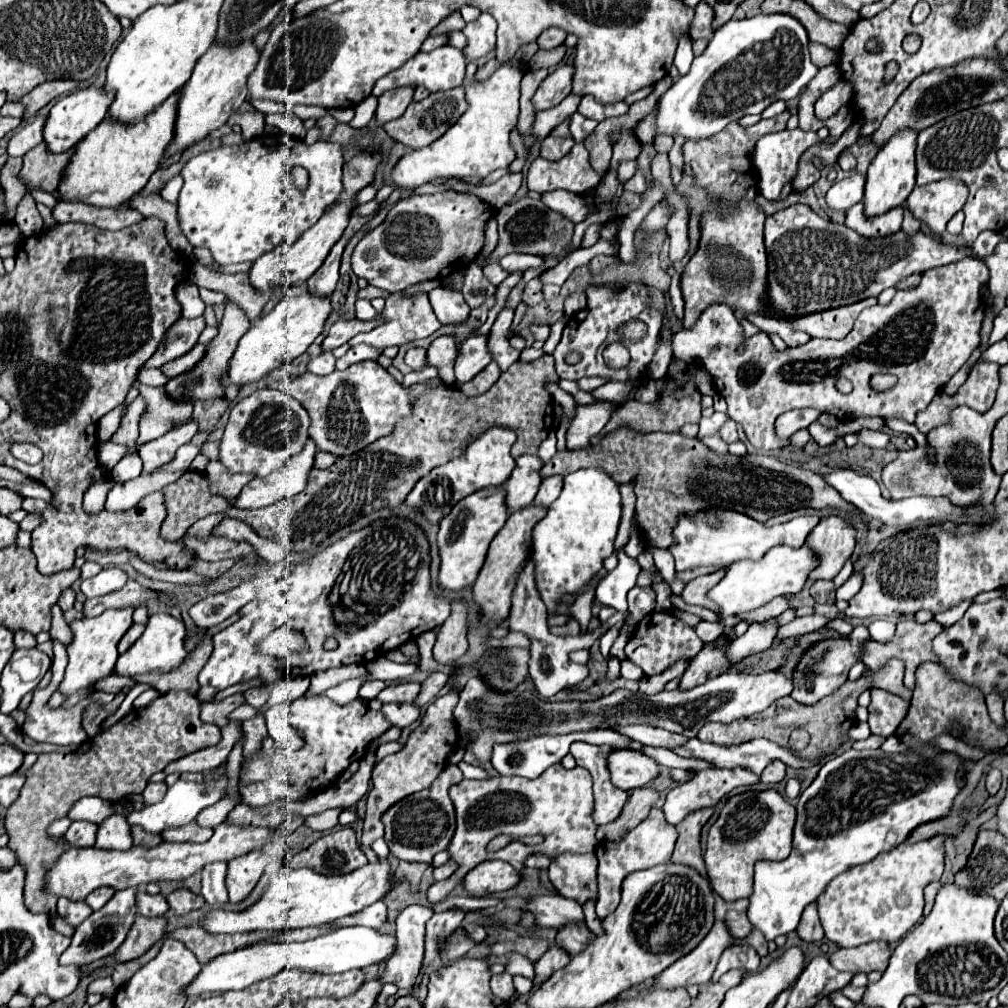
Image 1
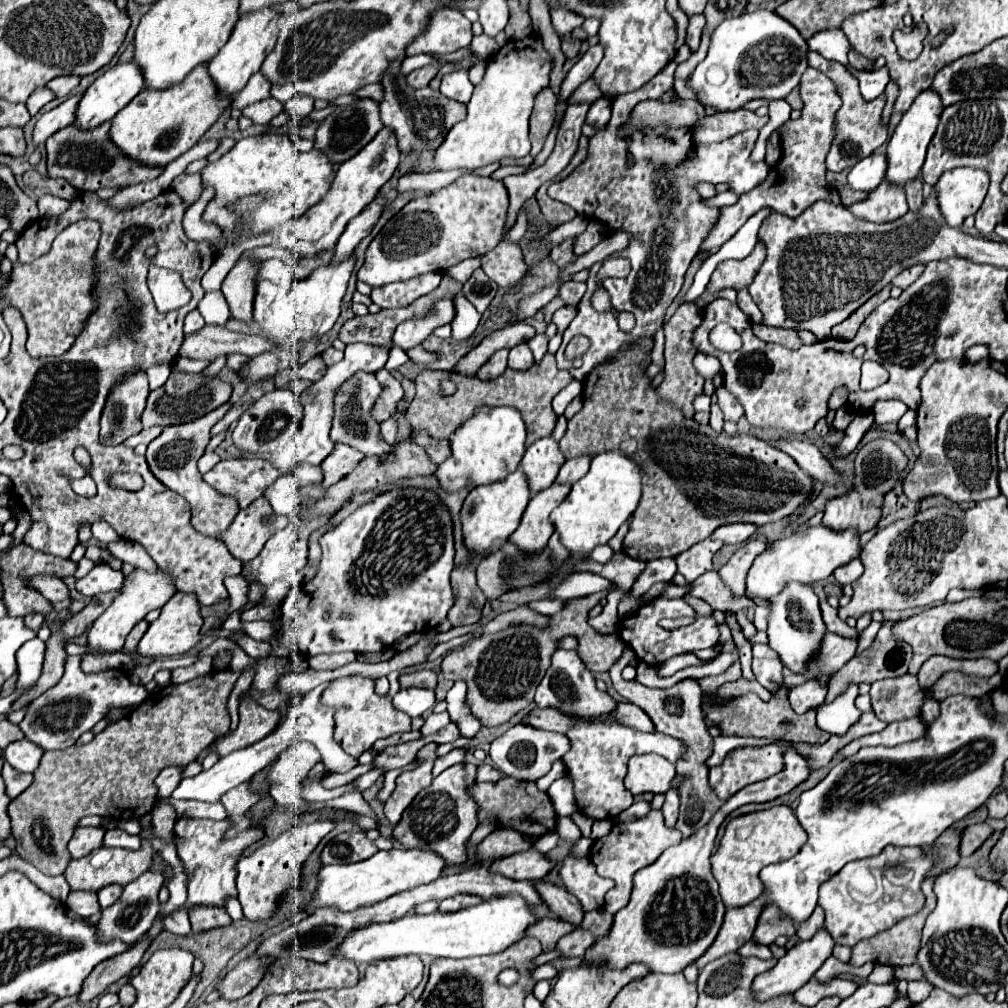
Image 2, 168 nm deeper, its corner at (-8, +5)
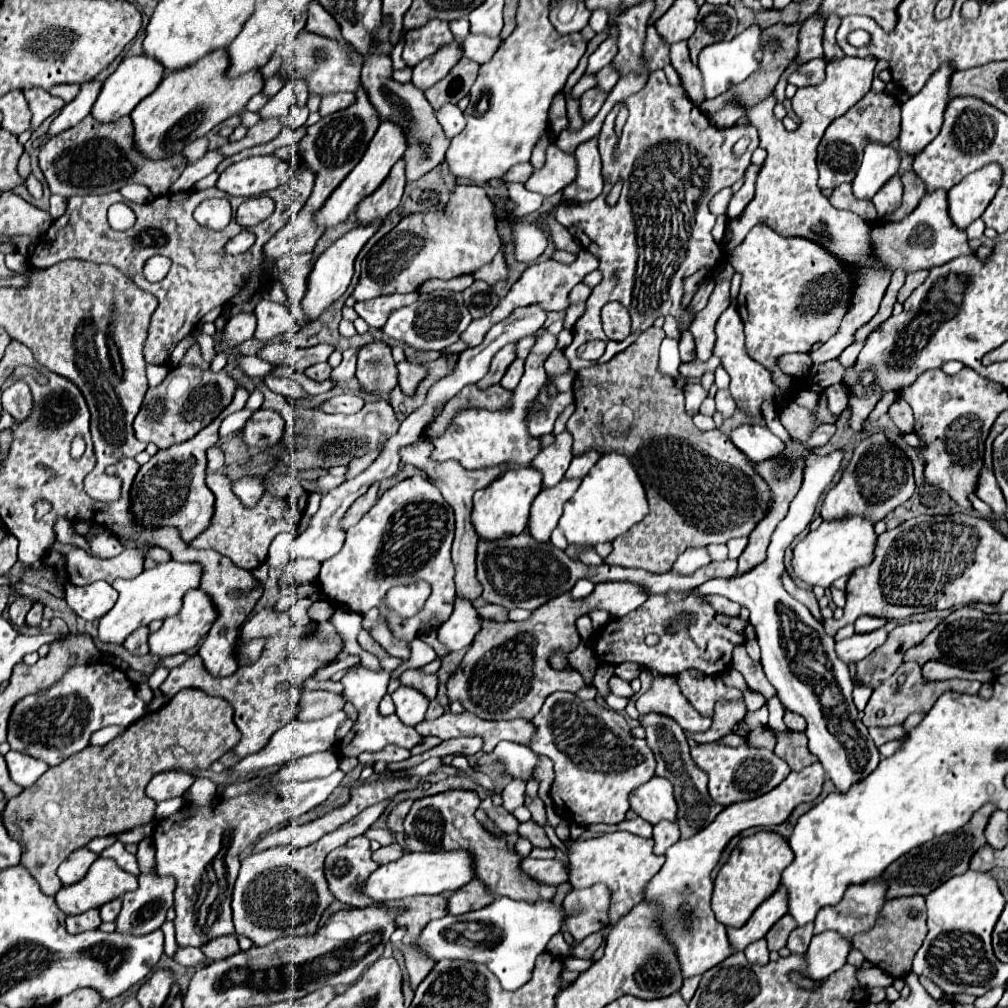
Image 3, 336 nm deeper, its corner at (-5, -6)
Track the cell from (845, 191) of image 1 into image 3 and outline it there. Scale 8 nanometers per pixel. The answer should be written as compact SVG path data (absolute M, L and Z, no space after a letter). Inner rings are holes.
M868 141L864 147L864 159L852 183L854 195L860 199L870 199L878 193L878 189L898 173L900 167L900 151Z

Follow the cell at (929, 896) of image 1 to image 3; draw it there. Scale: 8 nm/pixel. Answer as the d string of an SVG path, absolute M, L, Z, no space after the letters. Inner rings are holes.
M912 895L884 903L882 911L878 913L876 927L854 935L852 947L858 949L872 965L884 969L892 977L904 977L910 973L912 959L920 949L924 937L926 937L926 903L922 895Z

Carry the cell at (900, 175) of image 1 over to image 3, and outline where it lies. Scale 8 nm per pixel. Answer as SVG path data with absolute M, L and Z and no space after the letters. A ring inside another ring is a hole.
M942 63L938 67L938 71L934 71L934 75L926 81L926 85L902 105L902 131L900 131L900 137L898 137L900 151L906 151L906 153L914 155L922 147L926 147L940 133L944 109L952 99L950 97L950 89L948 89L952 73L954 73L952 63Z

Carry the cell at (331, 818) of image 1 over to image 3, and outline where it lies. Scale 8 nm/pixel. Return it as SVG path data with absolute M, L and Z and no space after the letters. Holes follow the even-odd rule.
M372 829L372 831L366 833L366 837L368 839L376 839L380 845L390 845L390 843L396 841L394 833L390 829Z

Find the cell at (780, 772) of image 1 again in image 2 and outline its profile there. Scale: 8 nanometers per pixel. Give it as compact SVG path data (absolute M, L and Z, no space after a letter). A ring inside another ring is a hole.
M787 752L785 768L781 772L769 776L767 780L745 786L741 792L737 792L737 796L731 796L719 808L713 820L701 828L701 832L681 840L677 846L667 848L657 862L635 872L629 904L615 914L607 936L599 938L593 948L585 952L583 960L589 964L611 964L615 970L625 970L627 966L639 962L655 972L681 972L687 964L697 960L713 944L725 914L719 886L709 862L719 824L729 812L743 804L767 802L791 792L807 776L809 768L805 760L797 752Z

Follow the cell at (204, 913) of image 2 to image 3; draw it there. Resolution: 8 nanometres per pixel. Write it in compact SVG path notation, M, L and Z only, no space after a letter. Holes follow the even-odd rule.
M228 935L228 937L222 937L222 939L214 939L214 943L206 943L206 947L202 947L202 953L208 959L214 959L214 961L228 959L228 957L240 953L238 939L234 935Z

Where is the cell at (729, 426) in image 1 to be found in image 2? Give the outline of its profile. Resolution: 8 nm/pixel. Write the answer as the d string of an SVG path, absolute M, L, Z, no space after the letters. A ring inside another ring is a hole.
M717 388L715 390L717 394L717 404L725 416L725 420L731 420L731 422L737 422L741 416L743 416L743 408L741 404L737 404L737 400L733 400L733 396L729 396L729 392L725 392L725 388Z

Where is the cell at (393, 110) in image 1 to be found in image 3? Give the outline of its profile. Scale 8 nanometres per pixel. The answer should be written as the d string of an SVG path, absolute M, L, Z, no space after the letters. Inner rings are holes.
M454 39L446 45L442 45L436 53L432 53L430 57L426 57L424 61L420 61L414 67L412 83L422 91L432 87L434 83L438 83L440 79L444 79L448 75L448 71L460 61L460 57L462 57L460 39Z

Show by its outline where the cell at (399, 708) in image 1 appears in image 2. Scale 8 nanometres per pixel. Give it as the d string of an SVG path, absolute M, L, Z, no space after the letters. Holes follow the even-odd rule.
M409 688L409 690L399 690L393 696L393 704L397 710L403 710L411 718L425 716L433 706L435 706L435 692L433 690L419 690L419 688Z

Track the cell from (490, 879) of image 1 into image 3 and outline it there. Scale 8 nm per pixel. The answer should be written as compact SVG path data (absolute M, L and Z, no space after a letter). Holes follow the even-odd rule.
M526 857L522 861L522 869L530 877L538 879L540 883L562 885L568 881L568 871L566 871L564 863L558 859L530 859L530 857Z

